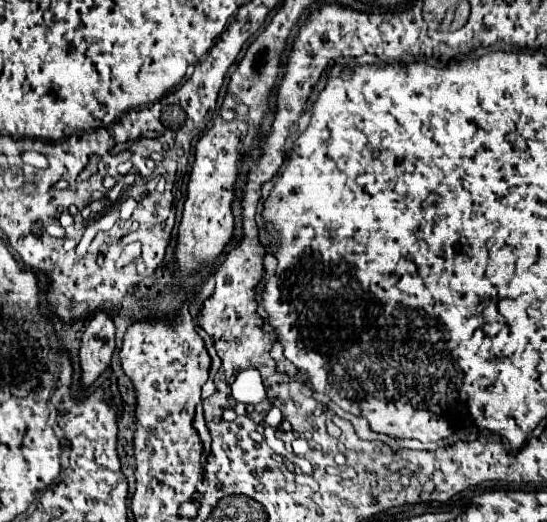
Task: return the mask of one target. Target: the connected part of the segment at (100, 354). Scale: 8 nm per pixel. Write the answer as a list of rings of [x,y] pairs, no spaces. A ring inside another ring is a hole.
[[[97,311],[81,337],[81,385],[91,385],[111,363],[115,351],[115,325],[109,313]]]

